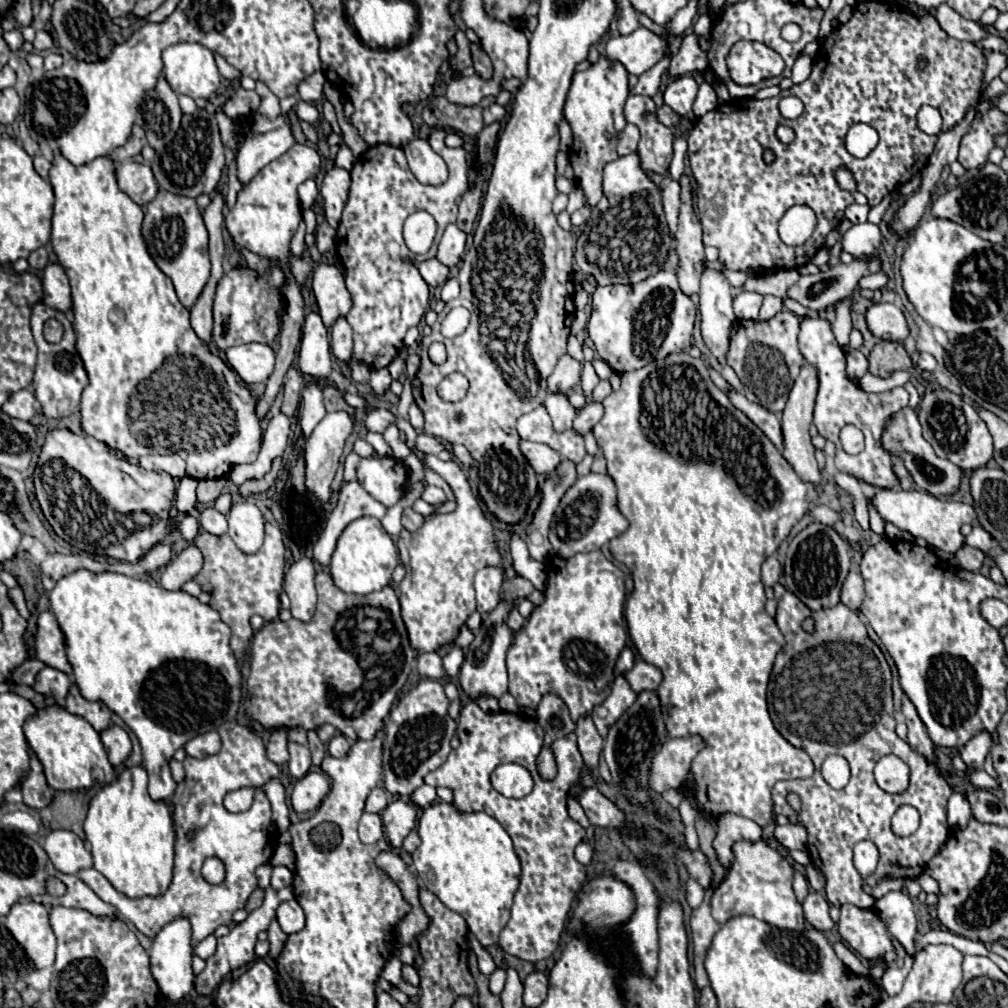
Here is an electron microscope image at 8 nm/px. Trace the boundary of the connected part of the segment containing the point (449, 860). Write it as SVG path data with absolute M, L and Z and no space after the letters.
M442 800L430 804L424 808L420 820L418 820L418 834L420 834L420 846L414 850L412 860L418 876L422 878L424 886L440 898L440 902L458 912L466 924L468 930L480 940L484 946L492 946L498 942L498 936L510 920L510 906L514 892L520 884L520 862L512 848L512 840L506 834L506 830L500 826L500 822L484 812L460 812L454 804L446 804Z

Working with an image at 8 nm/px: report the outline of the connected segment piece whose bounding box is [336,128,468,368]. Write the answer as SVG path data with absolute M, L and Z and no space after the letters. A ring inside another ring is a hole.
M432 128L428 142L430 146L436 150L436 153L442 156L450 168L450 178L440 184L440 186L424 186L420 184L414 174L410 172L407 159L404 158L402 148L390 146L390 144L378 144L378 148L368 148L364 154L358 156L358 160L354 162L354 168L350 170L352 174L352 186L350 186L350 200L344 208L340 226L338 226L338 236L336 236L336 250L340 256L340 262L344 266L344 274L346 274L346 286L352 294L354 306L348 312L346 320L354 330L354 358L368 364L370 368L386 368L392 358L398 354L398 350L402 348L402 340L404 334L410 326L418 326L424 312L428 310L428 300L430 300L430 288L424 282L424 278L418 274L416 264L408 262L406 258L412 258L416 262L428 260L436 256L436 244L432 246L432 250L428 250L422 256L416 256L408 250L408 246L404 244L402 238L402 226L404 220L410 212L416 210L428 210L438 224L438 232L436 232L436 240L440 240L444 228L448 222L456 222L458 216L458 204L462 194L468 190L468 164L466 164L466 150L464 148L448 148L444 146L444 136L446 130L444 128Z

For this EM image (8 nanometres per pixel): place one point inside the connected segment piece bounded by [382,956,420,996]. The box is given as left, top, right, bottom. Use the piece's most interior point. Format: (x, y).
(391, 972)

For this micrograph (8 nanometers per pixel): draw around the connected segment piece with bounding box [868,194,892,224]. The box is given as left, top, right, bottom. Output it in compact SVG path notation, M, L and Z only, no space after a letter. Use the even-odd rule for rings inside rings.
M892 194L884 196L884 200L882 200L878 206L874 206L874 208L870 210L870 214L868 214L868 222L872 222L872 224L880 224L880 220L884 218L884 214L886 214L886 210L888 210L890 204L892 204Z

